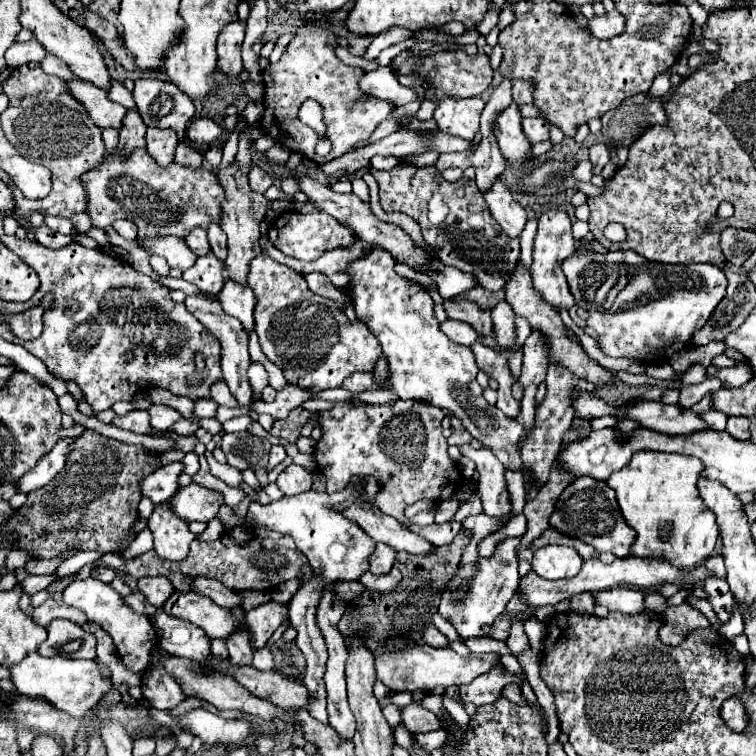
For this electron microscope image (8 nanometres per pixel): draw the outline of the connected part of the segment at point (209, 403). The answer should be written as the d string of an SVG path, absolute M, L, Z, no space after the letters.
M196 399L194 401L194 417L196 417L196 423L198 423L198 419L206 419L206 417L214 417L216 415L216 409L218 409L218 405L216 405L216 401L212 401L212 399Z

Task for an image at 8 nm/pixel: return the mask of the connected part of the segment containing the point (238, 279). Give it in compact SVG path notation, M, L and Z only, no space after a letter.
M230 165L226 171L218 171L218 177L228 193L228 201L224 201L224 217L220 221L220 227L228 235L228 257L224 261L226 267L226 279L238 283L238 285L248 285L248 275L250 275L250 261L260 255L260 223L266 215L268 207L290 207L292 201L270 201L262 193L254 193L248 185L246 171L240 171L236 165Z

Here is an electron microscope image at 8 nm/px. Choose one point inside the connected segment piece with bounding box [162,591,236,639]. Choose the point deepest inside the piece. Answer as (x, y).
(215, 620)

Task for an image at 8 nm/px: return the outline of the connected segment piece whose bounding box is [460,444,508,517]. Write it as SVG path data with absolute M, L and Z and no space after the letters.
M469 444L460 446L462 456L470 457L478 471L478 495L484 505L484 513L502 517L508 513L508 491L504 491L504 465L496 459L490 447L473 449Z

